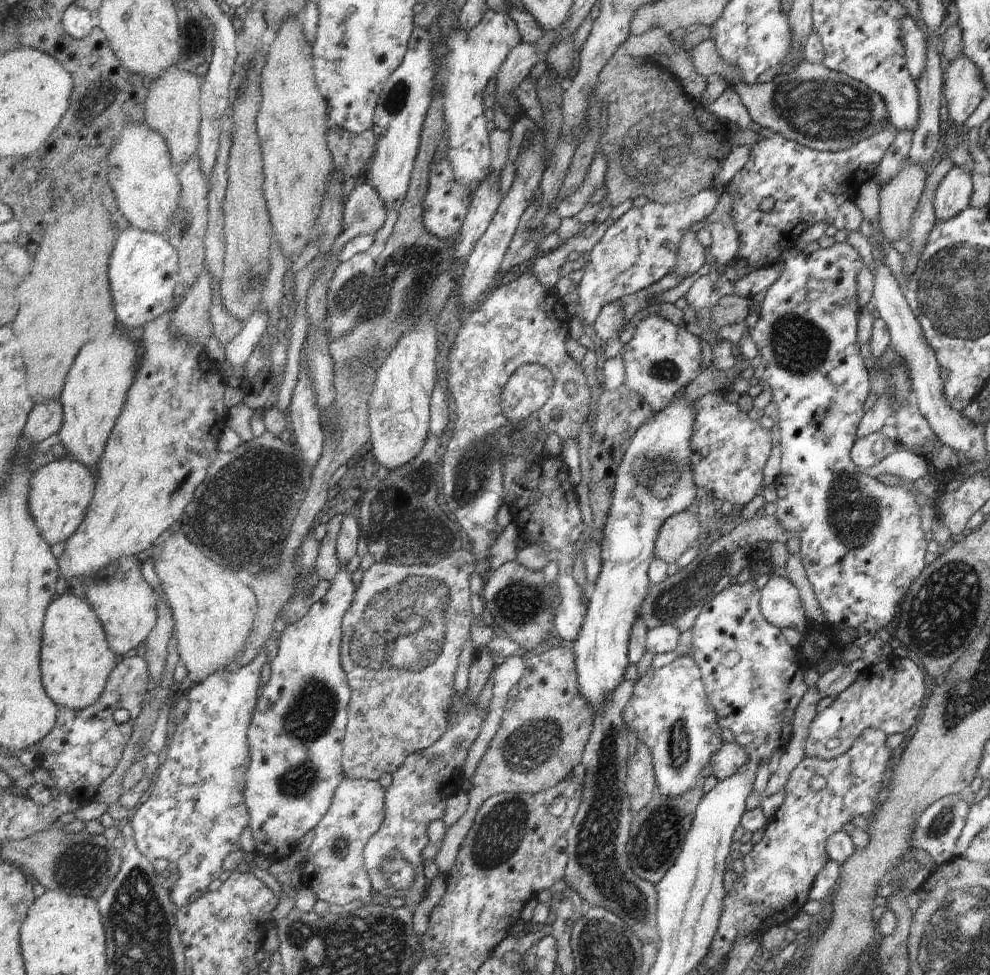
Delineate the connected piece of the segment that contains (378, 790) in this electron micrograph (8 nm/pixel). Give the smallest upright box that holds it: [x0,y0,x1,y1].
[302,778,386,906]

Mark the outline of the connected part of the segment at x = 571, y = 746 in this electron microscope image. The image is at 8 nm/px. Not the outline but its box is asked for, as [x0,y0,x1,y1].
[435,644,595,874]

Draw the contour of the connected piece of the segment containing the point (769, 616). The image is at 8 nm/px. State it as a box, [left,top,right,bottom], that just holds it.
[760,573,805,636]

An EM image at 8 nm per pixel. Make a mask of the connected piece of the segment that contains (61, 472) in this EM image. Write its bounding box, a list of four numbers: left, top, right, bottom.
[30,458,96,542]

